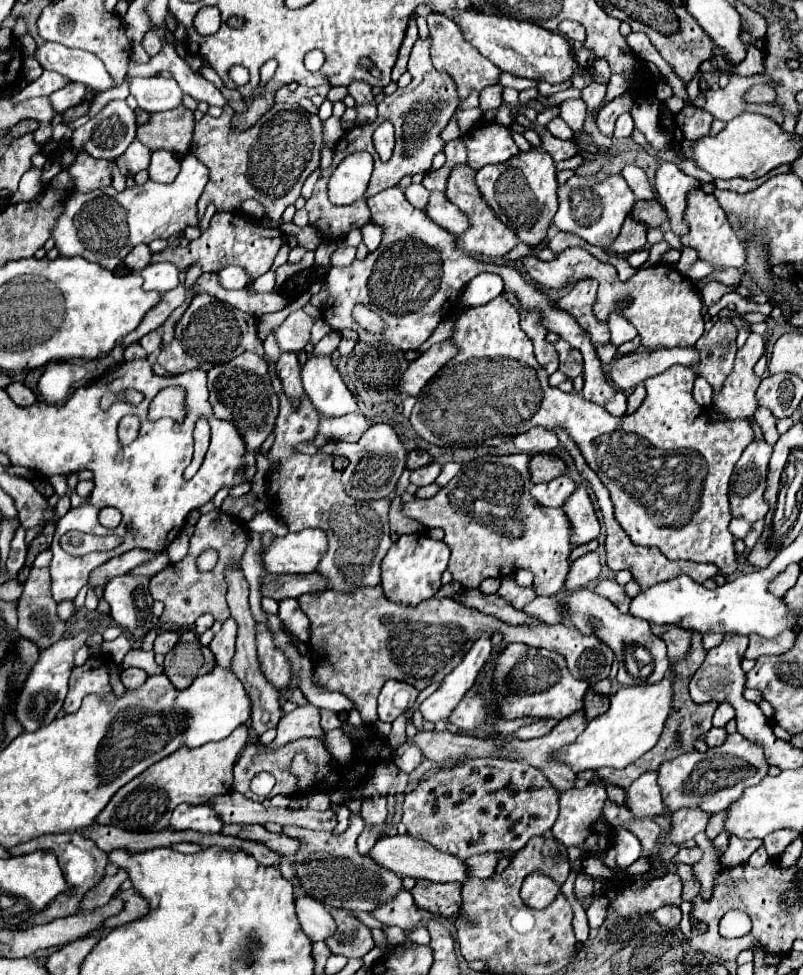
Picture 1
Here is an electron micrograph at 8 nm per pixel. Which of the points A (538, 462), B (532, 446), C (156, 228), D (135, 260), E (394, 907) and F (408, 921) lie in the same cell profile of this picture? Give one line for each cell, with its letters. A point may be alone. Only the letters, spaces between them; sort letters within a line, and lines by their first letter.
A
B
C
D
E F

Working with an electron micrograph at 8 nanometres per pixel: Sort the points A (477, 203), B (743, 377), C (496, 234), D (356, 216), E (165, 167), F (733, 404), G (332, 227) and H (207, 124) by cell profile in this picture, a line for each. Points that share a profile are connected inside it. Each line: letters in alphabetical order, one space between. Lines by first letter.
A C
B F
D G
E
H

